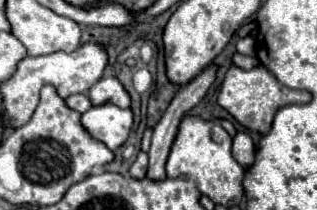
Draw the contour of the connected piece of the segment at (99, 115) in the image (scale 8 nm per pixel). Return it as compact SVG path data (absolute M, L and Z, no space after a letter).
M113 103L91 107L83 113L85 129L99 141L103 141L109 149L119 149L131 131L133 125L133 111L115 107Z

